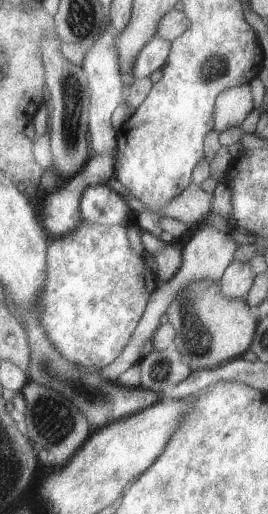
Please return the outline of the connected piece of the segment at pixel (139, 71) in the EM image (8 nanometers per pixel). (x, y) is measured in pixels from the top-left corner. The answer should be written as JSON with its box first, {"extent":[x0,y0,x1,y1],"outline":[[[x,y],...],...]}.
{"extent":[134,36,172,78],"outline":[[[155,36],[140,50],[134,62],[134,78],[149,77],[152,72],[162,69],[167,63],[172,44],[160,36]]]}

